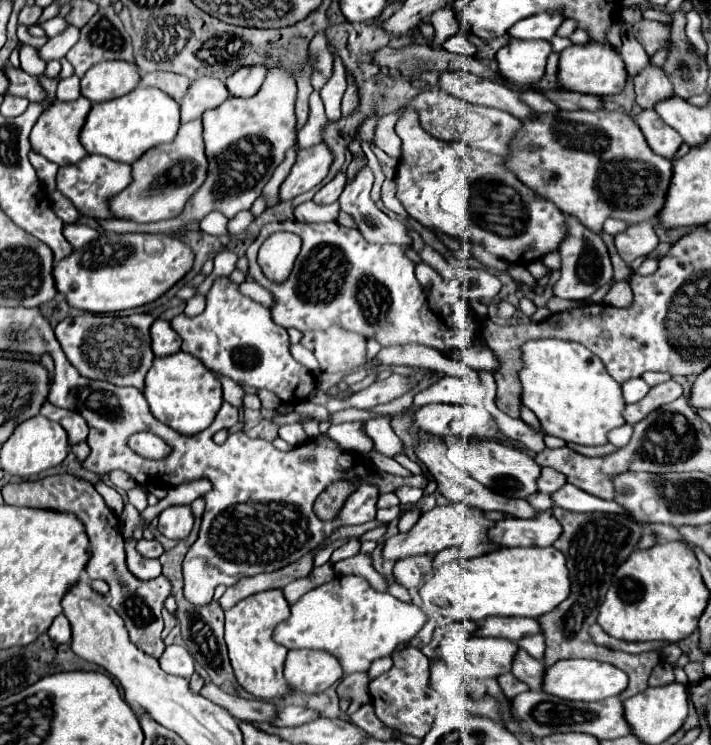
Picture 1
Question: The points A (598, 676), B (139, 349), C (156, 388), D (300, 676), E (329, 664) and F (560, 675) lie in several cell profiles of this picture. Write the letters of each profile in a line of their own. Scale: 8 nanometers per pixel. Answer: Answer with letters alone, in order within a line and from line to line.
A F
B
C
D E

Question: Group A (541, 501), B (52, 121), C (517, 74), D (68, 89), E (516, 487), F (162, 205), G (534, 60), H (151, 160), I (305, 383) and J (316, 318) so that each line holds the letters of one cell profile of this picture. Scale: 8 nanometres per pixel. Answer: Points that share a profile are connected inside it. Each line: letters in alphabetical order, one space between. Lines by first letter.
A
B
C G
D
E
F H
I
J

